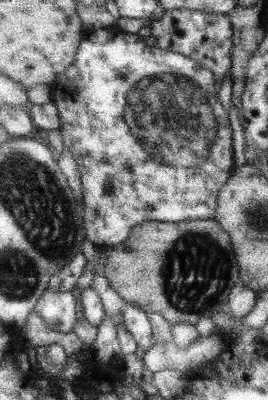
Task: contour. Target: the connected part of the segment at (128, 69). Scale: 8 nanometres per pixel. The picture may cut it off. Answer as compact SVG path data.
M87 28L85 39L79 48L75 64L59 76L57 82L50 86L52 102L61 116L60 132L64 147L68 147L79 162L83 186L83 207L87 238L102 248L111 247L129 239L133 228L140 223L158 221L177 223L198 219L216 219L219 196L233 175L234 148L232 148L232 126L228 111L218 101L218 80L209 68L203 68L199 62L186 58L179 52L162 50L152 41L139 35L126 34L116 28Z

